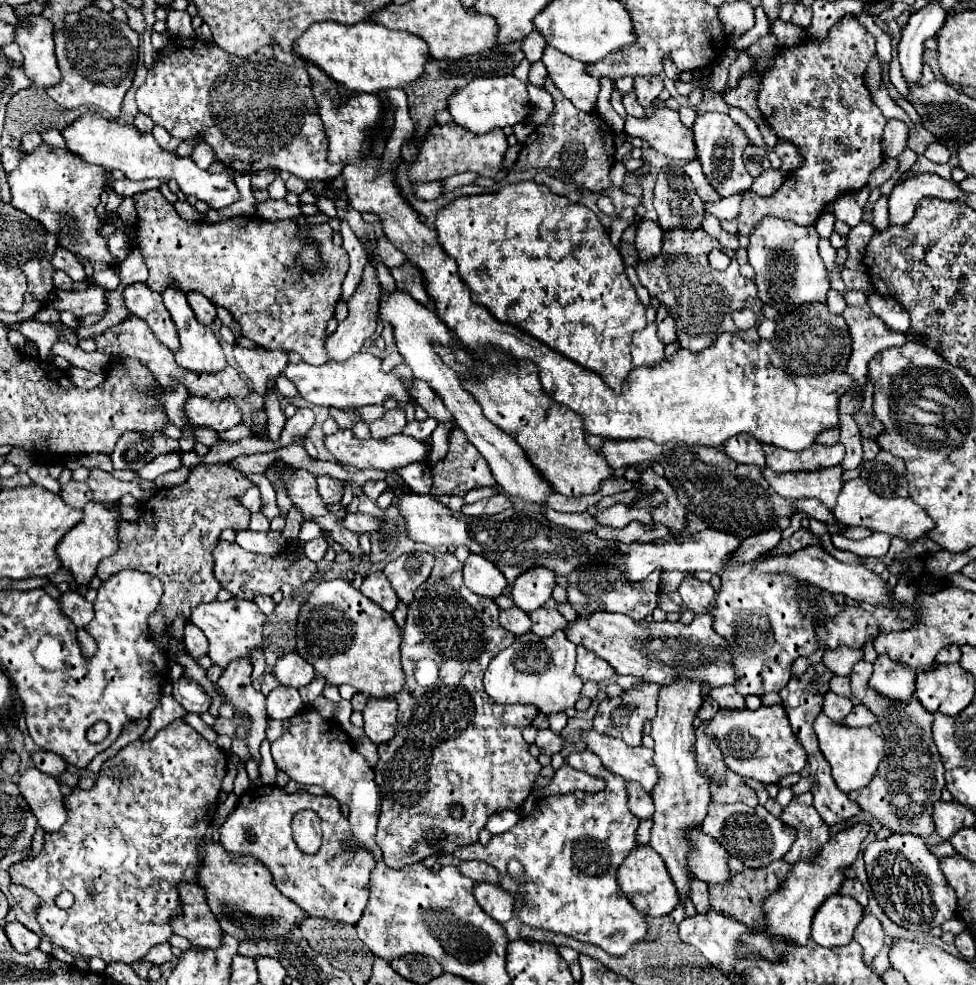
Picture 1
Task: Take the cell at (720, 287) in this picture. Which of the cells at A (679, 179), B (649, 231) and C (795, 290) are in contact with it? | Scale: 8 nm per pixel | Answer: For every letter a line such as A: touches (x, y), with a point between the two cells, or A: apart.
A: touches (682, 227)
B: touches (660, 249)
C: touches (757, 293)

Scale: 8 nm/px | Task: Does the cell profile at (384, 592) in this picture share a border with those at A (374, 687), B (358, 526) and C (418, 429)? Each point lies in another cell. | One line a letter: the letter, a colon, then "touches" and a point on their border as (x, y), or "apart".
A: touches (374, 602)
B: apart
C: apart

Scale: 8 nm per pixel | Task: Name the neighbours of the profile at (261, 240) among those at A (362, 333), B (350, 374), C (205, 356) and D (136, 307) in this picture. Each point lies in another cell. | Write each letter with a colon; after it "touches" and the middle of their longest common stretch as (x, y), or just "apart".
A: touches (325, 349)
B: touches (313, 364)
C: touches (176, 285)
D: touches (151, 287)

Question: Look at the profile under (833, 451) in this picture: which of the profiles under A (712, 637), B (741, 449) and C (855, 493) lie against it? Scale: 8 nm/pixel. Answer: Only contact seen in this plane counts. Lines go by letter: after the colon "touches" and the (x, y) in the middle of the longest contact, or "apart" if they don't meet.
A: apart
B: touches (763, 454)
C: apart

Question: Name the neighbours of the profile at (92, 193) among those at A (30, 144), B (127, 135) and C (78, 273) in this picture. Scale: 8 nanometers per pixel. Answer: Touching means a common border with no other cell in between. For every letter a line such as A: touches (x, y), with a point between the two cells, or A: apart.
A: touches (34, 148)
B: touches (85, 161)
C: touches (72, 253)

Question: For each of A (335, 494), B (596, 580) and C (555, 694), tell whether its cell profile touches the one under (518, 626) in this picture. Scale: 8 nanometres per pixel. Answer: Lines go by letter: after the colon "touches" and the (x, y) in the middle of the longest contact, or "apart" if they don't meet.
A: apart
B: apart
C: touches (522, 634)

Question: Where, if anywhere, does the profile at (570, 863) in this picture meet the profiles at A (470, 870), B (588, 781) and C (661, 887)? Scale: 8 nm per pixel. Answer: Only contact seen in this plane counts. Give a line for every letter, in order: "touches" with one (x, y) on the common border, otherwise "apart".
A: touches (487, 864)
B: touches (577, 789)
C: touches (622, 890)

